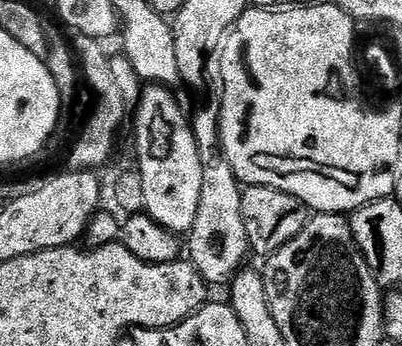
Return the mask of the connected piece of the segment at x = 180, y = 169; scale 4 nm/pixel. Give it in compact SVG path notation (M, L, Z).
M150 85L143 90L136 104L134 115L134 151L138 154L136 170L143 177L145 214L173 233L189 233L194 228L196 209L200 205L200 185L204 173L200 165L200 153L196 149L196 137L190 128L187 112L178 104L175 92L161 85Z

